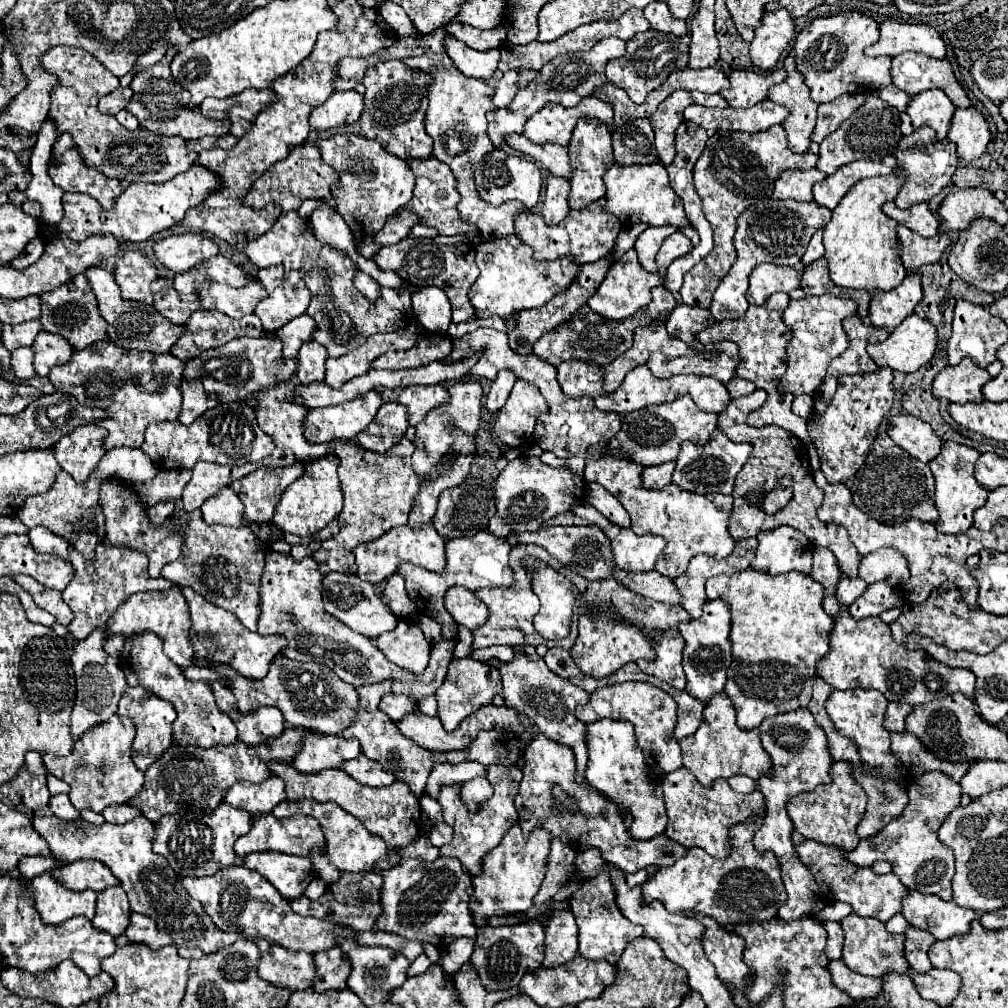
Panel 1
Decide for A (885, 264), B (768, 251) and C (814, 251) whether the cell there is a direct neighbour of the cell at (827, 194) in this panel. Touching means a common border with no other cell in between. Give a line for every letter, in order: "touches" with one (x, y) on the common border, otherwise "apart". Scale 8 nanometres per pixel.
A: touches (856, 182)
B: touches (822, 205)
C: apart

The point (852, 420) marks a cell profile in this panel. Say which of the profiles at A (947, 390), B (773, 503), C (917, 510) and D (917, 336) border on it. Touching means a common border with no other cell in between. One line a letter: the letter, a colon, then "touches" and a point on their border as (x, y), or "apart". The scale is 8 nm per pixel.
A: apart
B: apart
C: touches (865, 460)
D: touches (886, 367)

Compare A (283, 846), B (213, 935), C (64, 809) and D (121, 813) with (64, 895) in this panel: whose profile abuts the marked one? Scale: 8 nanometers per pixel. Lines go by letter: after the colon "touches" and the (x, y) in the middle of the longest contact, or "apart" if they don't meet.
A: apart
B: touches (40, 874)
C: apart
D: apart

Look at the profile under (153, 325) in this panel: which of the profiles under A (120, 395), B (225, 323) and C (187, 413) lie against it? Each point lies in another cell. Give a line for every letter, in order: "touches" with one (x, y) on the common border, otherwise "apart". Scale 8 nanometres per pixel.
A: touches (136, 349)
B: touches (177, 339)
C: apart

